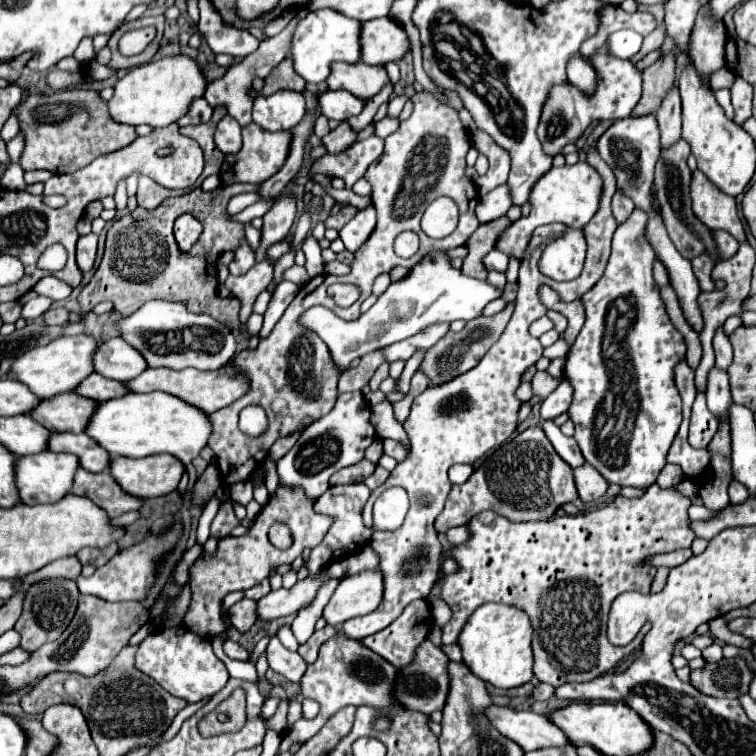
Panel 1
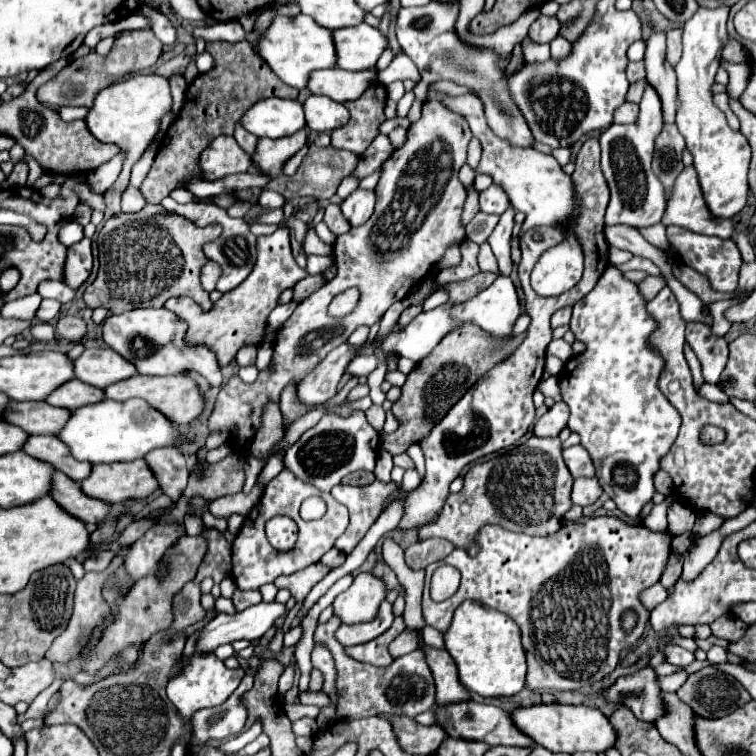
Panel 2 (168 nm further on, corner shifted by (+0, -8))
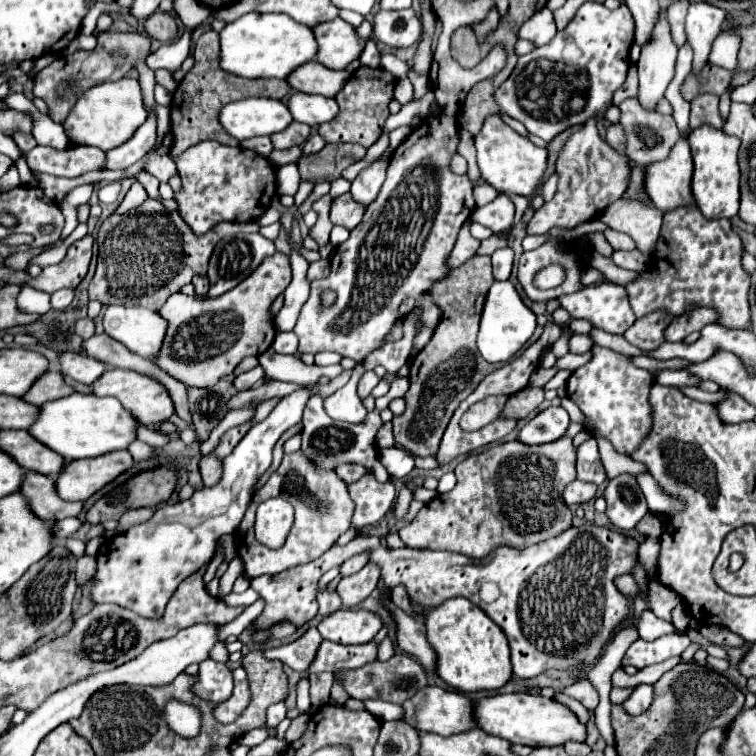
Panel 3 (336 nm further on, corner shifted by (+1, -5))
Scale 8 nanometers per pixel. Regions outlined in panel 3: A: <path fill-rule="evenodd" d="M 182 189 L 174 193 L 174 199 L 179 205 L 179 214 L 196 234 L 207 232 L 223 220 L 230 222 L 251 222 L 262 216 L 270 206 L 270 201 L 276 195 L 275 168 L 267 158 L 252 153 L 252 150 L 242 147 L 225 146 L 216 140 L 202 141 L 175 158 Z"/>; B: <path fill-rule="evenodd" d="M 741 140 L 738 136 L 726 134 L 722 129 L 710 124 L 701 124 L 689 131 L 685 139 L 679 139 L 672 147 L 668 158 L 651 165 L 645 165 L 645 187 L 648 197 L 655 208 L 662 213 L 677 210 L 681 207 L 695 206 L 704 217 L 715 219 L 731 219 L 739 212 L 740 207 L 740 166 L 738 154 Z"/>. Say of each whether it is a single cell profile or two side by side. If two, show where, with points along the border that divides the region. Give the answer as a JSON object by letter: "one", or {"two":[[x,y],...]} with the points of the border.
{"A":"one","B":{"two":[[686,138],[693,161],[691,193],[695,205]]}}

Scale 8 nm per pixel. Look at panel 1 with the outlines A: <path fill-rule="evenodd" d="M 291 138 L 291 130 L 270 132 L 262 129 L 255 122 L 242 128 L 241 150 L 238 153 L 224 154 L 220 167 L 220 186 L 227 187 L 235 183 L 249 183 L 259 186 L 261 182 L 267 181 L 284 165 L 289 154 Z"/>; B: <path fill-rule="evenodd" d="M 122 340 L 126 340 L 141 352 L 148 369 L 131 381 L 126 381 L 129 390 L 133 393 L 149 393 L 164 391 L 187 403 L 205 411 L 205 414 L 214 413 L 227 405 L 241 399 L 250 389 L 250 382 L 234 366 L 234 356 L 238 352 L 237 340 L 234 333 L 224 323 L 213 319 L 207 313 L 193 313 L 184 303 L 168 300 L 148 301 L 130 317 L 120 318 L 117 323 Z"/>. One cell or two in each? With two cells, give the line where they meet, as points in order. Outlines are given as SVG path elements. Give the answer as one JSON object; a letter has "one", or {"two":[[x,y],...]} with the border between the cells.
{"A":"one","B":{"two":[[233,360],[219,368],[206,370],[193,367],[177,370],[166,366],[148,368]]}}

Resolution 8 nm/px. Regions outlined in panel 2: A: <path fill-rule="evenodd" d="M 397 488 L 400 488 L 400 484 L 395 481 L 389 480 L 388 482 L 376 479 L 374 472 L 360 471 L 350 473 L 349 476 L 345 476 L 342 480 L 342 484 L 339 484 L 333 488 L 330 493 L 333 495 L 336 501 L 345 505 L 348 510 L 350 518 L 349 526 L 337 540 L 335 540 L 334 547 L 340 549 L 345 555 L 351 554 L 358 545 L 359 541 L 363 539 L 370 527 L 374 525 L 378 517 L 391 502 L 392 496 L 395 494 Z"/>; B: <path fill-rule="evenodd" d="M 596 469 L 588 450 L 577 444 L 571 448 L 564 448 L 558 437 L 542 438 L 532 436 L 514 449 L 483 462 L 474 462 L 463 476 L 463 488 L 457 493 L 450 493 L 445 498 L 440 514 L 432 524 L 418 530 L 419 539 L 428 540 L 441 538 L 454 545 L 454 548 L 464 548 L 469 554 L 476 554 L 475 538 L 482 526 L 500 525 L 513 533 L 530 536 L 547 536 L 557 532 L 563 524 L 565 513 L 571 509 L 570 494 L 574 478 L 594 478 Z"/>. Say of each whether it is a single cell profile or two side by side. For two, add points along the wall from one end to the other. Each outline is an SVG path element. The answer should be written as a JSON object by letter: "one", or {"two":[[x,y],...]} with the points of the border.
{"A":{"two":[[375,480],[364,485],[342,484]]},"B":{"two":[[564,448],[561,451],[561,455],[573,478]]}}

